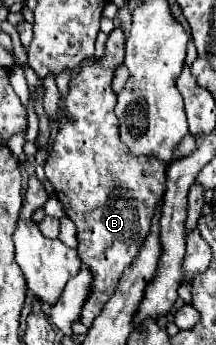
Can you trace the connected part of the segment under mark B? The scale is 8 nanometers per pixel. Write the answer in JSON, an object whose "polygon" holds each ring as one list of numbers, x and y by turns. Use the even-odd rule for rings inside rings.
{"polygon":[[114,28,108,34,104,56,92,60,92,64,84,64,70,80,60,112,54,152,46,160,46,178,52,182,56,198,64,204,66,216,78,228,80,260,94,272,92,294,80,318,86,328,92,326,94,318,114,294,124,268,136,258,138,248,148,236,156,204,164,194,166,166,154,156,134,156,118,134,112,78,124,62,124,42,126,36,122,28]]}

